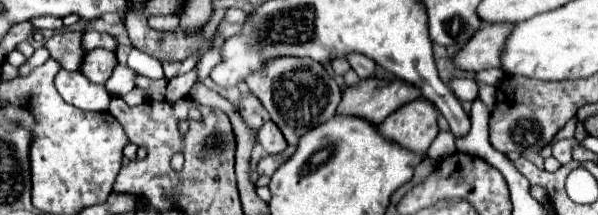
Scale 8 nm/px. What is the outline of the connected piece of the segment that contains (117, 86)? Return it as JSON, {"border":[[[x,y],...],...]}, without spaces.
{"border":[[[118,64],[114,69],[114,73],[112,73],[112,77],[106,83],[106,91],[114,97],[126,95],[128,91],[132,91],[136,87],[136,83],[134,83],[136,75],[137,73],[128,66]]]}

